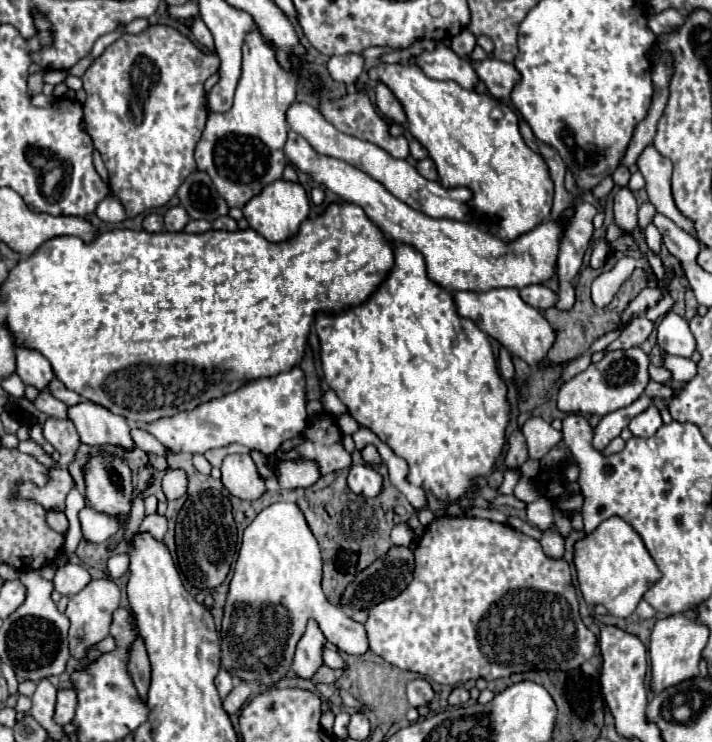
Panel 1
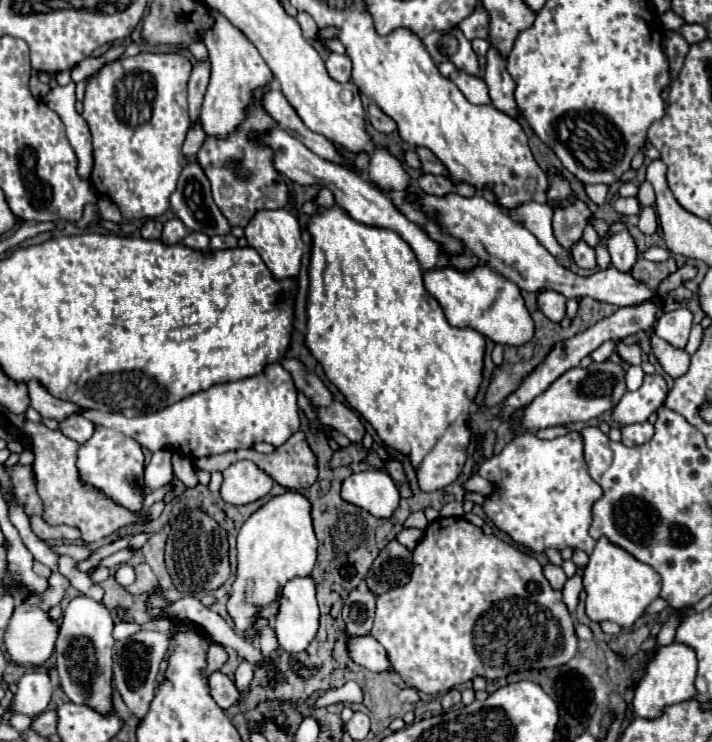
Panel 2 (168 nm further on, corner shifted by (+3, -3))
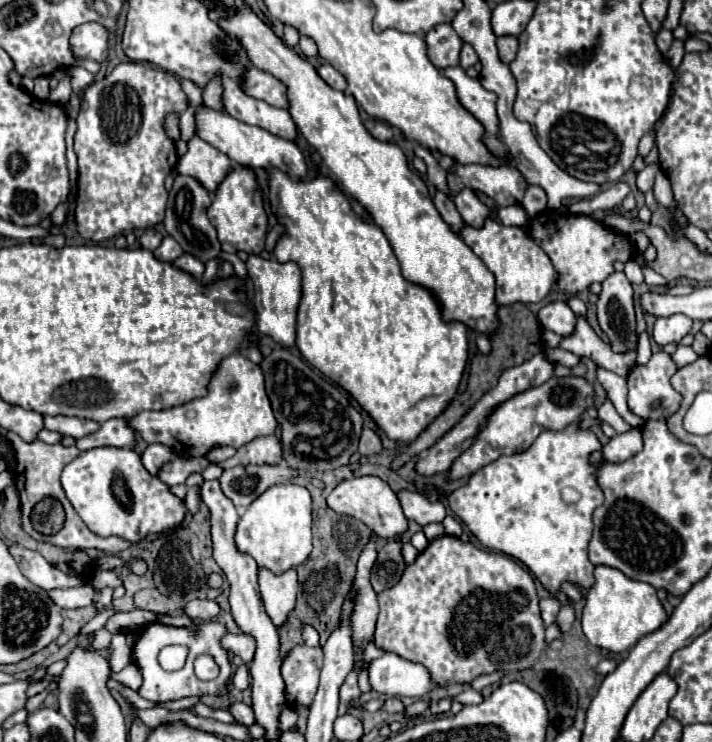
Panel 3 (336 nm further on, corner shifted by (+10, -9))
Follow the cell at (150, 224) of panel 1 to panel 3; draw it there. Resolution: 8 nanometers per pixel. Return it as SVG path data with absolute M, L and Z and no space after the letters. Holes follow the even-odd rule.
M148 228L148 230L140 236L140 244L142 244L142 248L146 248L146 250L156 250L156 248L160 246L160 240L162 240L162 234L156 232L154 228Z

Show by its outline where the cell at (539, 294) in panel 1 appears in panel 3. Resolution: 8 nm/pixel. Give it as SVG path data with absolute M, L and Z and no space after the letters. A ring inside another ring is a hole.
M552 302L538 312L542 328L556 332L558 336L572 336L576 330L576 314L566 302Z

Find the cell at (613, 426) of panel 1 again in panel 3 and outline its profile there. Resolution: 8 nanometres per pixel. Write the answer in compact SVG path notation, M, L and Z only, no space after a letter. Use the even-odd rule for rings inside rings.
M656 352L644 366L634 366L628 374L628 406L634 414L642 416L644 420L654 418L654 420L666 420L668 414L672 416L678 412L682 396L676 392L670 384L670 378L678 372L678 366L674 364L672 356L666 352Z

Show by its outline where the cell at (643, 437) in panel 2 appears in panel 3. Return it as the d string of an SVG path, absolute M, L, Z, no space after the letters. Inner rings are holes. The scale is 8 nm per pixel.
M632 428L624 434L616 434L604 446L604 458L608 462L624 462L642 450L642 434L638 428Z

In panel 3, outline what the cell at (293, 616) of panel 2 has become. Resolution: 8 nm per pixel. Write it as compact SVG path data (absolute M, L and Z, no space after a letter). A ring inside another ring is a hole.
M258 568L258 584L270 620L274 622L274 626L282 626L296 604L296 570L290 568L282 574L274 574L268 568Z

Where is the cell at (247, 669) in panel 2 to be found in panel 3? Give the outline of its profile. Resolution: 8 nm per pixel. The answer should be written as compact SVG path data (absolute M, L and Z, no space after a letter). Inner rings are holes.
M240 632L240 634L226 634L222 638L222 644L226 650L234 652L236 656L240 656L244 662L250 662L254 658L256 652L256 642L252 640L252 636Z

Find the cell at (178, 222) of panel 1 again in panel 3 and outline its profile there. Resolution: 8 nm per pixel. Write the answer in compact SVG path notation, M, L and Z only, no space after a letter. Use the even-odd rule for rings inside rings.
M166 236L162 240L162 244L154 250L154 256L158 260L164 260L164 262L174 262L176 256L180 256L180 254L182 254L182 248L180 248L180 244L172 236Z

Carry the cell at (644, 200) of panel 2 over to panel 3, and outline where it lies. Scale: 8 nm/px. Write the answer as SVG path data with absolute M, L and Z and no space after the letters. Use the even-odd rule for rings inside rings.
M654 162L654 164L646 164L646 168L638 172L638 180L636 180L636 184L638 184L638 188L640 188L642 192L652 190L654 176L656 176L656 172L658 172L658 170L660 170L660 166Z

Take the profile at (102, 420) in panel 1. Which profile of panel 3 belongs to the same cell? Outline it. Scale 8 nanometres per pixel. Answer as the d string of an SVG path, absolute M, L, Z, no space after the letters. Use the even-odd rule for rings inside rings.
M92 448L82 452L62 470L62 488L78 516L96 536L118 536L132 544L150 534L164 534L178 528L186 518L184 502L170 492L170 486L152 476L130 448Z

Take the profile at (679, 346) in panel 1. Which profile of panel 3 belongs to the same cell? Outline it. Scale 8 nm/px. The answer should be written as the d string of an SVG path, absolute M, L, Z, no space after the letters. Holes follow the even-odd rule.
M668 316L668 318L658 318L656 324L654 324L654 340L660 344L660 346L666 346L670 342L678 342L682 340L692 328L692 320L688 316Z

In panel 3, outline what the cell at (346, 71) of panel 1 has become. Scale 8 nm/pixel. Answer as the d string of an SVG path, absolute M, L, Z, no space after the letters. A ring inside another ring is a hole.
M322 64L322 66L318 68L318 74L320 74L320 78L322 78L328 86L332 86L334 90L346 90L346 80L344 80L344 76L342 76L336 68L332 68L330 64Z

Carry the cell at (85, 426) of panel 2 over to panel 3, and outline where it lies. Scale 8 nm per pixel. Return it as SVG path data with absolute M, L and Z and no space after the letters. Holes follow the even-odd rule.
M112 418L102 424L102 428L86 438L78 440L78 450L92 450L98 446L114 446L114 448L134 448L136 432L130 428L128 420Z

